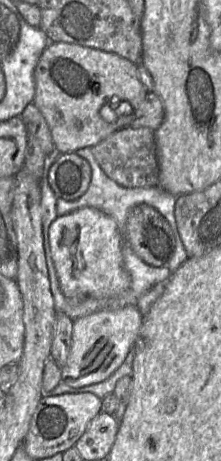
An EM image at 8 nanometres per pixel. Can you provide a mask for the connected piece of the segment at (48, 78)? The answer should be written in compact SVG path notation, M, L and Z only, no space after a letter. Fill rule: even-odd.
M49 42L35 67L34 80L35 97L33 102L45 118L55 148L61 154L95 146L112 133L129 126L134 119L140 116L140 108L148 92L139 79L137 64L115 53L66 42ZM106 104L121 104L117 106L117 118L113 121L106 121L100 115L100 109ZM122 104L127 106L127 110L124 111L125 115L122 110L119 110L119 108L123 108Z

